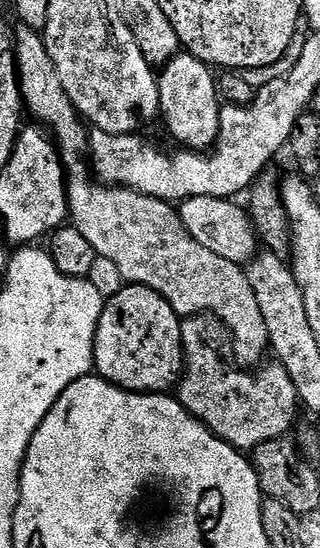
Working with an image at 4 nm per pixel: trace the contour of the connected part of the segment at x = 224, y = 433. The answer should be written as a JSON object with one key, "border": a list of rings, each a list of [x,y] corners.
{"border":[[[186,317],[181,323],[181,345],[184,350],[185,362],[183,375],[176,385],[175,396],[181,404],[190,412],[196,420],[207,425],[220,440],[227,441],[233,448],[240,452],[249,452],[257,448],[263,442],[282,439],[289,434],[289,430],[295,420],[300,400],[295,384],[287,370],[276,362],[266,363],[260,367],[253,376],[249,370],[237,370],[233,372],[225,366],[219,366],[219,358],[214,350],[207,346],[199,332],[200,319],[198,317]]]}

